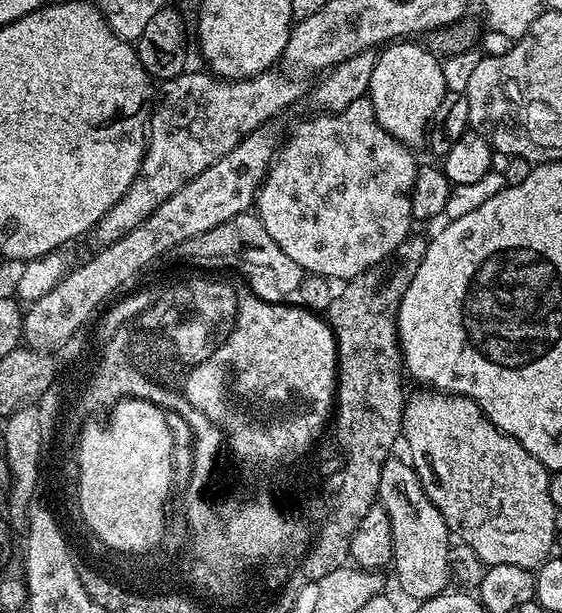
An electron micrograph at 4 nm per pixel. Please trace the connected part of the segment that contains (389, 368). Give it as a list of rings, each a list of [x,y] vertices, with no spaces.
[[[407,238],[385,262],[349,279],[343,285],[346,287],[342,295],[331,297],[330,307],[324,311],[338,349],[338,385],[332,426],[338,429],[336,437],[345,442],[351,461],[345,473],[334,478],[334,490],[338,490],[338,494],[334,494],[334,502],[338,502],[338,506],[334,506],[334,522],[326,526],[322,546],[312,546],[322,550],[322,558],[318,558],[322,566],[318,566],[318,570],[326,570],[326,566],[338,562],[338,558],[330,558],[330,554],[342,550],[342,538],[346,538],[346,534],[351,537],[350,530],[356,532],[360,520],[364,520],[378,502],[380,470],[391,457],[394,440],[402,433],[404,363],[398,345],[398,309],[425,255],[423,239]]]

